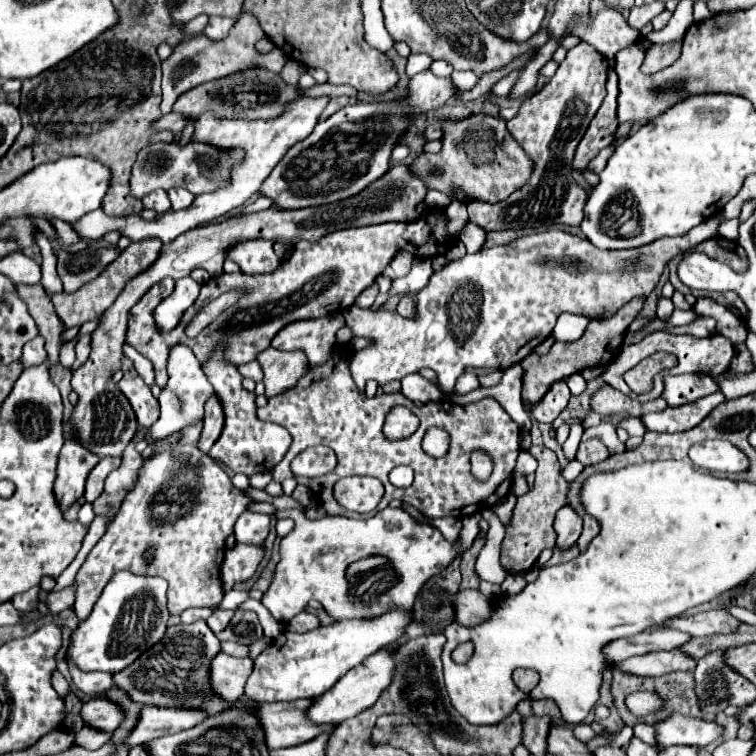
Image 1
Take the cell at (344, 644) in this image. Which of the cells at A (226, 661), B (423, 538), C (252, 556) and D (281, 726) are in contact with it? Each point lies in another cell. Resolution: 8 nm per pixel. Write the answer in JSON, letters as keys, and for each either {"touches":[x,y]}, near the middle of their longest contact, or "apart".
{"A":{"touches":[247,678]},"B":{"touches":[374,616]},"C":"apart","D":{"touches":[285,700]}}

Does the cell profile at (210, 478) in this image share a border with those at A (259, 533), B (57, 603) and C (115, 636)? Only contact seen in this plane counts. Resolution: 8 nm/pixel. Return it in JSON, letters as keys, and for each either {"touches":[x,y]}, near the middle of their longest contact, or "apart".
{"A":{"touches":[238,518]},"B":{"touches":[74,595]},"C":{"touches":[136,573]}}

